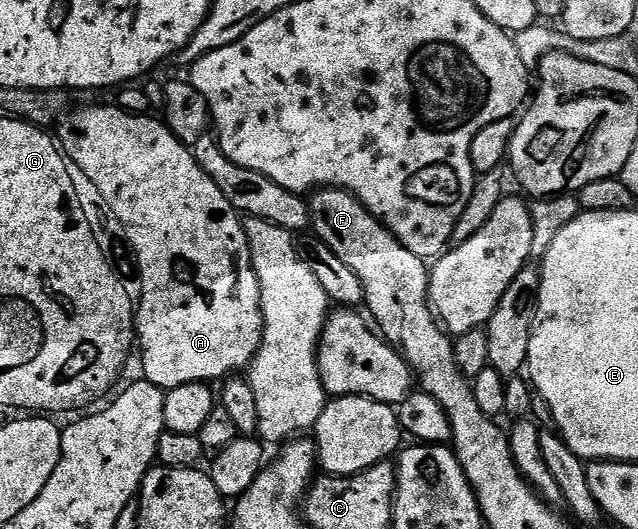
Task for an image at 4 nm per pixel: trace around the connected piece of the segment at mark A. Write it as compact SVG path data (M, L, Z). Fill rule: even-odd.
M109 103L109 105L85 105L82 109L76 109L76 107L70 108L67 113L69 121L62 120L61 125L61 137L59 136L59 145L62 150L67 151L67 157L74 166L77 165L85 172L85 177L89 181L93 181L93 185L97 189L101 189L101 197L103 200L109 203L109 209L113 213L117 213L117 221L121 225L125 225L125 233L129 236L129 241L133 244L133 253L137 256L137 269L141 272L141 301L139 297L139 304L135 309L135 341L139 346L139 353L141 349L141 369L143 372L144 380L150 381L153 385L157 385L159 388L166 391L179 387L180 385L186 385L187 383L214 383L213 381L220 382L222 379L232 378L240 371L248 370L249 366L253 363L253 356L259 351L261 346L261 336L263 335L263 315L261 314L261 296L259 295L259 279L255 275L255 267L253 266L253 259L251 257L251 247L249 246L249 239L245 234L245 223L242 214L237 212L237 208L232 205L227 199L227 195L223 195L223 191L219 191L219 187L215 187L215 183L204 173L199 167L199 163L193 157L193 151L190 146L182 143L178 137L165 126L164 120L158 119L153 115L142 115L139 113L129 113L126 109L117 108L116 104Z

